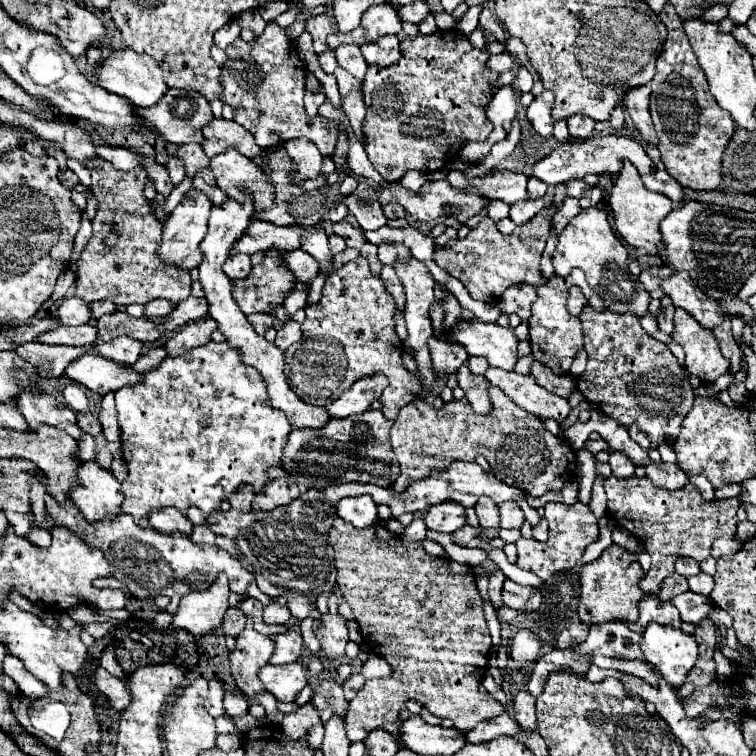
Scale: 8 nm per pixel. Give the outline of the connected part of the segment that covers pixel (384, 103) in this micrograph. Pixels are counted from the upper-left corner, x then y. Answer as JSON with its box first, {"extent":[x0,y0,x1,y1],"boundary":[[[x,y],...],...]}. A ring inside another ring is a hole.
{"extent":[362,29,500,181],"boundary":[[[458,29],[436,31],[432,35],[414,35],[400,41],[402,59],[390,67],[370,65],[362,83],[366,117],[364,117],[364,147],[370,163],[386,181],[400,181],[406,171],[416,169],[422,173],[434,173],[456,157],[458,149],[468,141],[486,141],[492,123],[486,119],[486,107],[490,105],[498,87],[500,73],[492,73],[486,67],[490,57],[488,49],[476,49]]]}

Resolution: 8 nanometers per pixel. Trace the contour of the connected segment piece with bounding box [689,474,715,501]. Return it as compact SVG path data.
M695 475L689 476L689 481L698 487L702 497L706 501L714 501L714 488L705 476Z

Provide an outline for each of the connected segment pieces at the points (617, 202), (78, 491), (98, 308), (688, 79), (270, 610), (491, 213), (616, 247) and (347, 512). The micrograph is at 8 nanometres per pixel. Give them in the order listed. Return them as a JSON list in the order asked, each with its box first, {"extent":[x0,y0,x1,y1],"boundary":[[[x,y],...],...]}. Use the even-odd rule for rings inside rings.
[{"extent":[608,161,672,255],"boundary":[[[622,161],[622,169],[612,185],[608,195],[608,207],[614,217],[616,233],[630,245],[630,247],[644,247],[650,255],[658,253],[660,243],[660,221],[672,211],[672,201],[660,193],[648,191],[638,175],[638,169],[630,161]]]},{"extent":[70,459,124,523],"boundary":[[[94,459],[80,465],[78,485],[70,491],[70,497],[90,523],[120,515],[120,503],[124,499],[116,477]]]},{"extent":[90,301,118,319],"boundary":[[[96,301],[96,303],[90,305],[90,309],[92,309],[94,317],[98,319],[98,317],[102,317],[106,313],[116,313],[118,305],[114,305],[114,301]]]},{"extent":[652,3,734,191],"boundary":[[[666,3],[660,11],[662,23],[668,27],[668,37],[660,57],[656,59],[656,75],[652,85],[652,121],[658,133],[660,159],[668,173],[682,185],[694,191],[712,191],[720,185],[722,151],[728,147],[734,125],[732,117],[720,109],[716,99],[708,89],[704,71],[700,69],[694,51],[690,49],[688,37],[682,29],[682,19],[676,9]]]},{"extent":[264,597,290,623],"boundary":[[[276,597],[274,603],[264,607],[264,621],[266,623],[286,623],[290,617],[288,607],[286,607],[286,597]]]},{"extent":[488,199,510,221],"boundary":[[[494,199],[494,201],[490,201],[490,205],[488,205],[488,217],[494,219],[494,221],[500,221],[500,219],[508,217],[508,209],[510,209],[510,207],[508,207],[504,201]]]},{"extent":[552,207,650,317],"boundary":[[[600,207],[584,209],[568,223],[568,227],[564,227],[564,233],[560,233],[558,239],[560,241],[552,253],[552,265],[556,275],[568,275],[574,267],[580,267],[586,273],[588,285],[604,299],[606,309],[624,313],[632,311],[638,317],[648,313],[650,295],[646,293],[638,277],[634,277],[628,271],[628,249],[612,231],[604,209]]]},{"extent":[336,495,378,529],"boundary":[[[360,495],[360,497],[352,497],[352,499],[340,499],[336,513],[340,519],[344,519],[360,529],[378,523],[376,503],[368,495]]]}]

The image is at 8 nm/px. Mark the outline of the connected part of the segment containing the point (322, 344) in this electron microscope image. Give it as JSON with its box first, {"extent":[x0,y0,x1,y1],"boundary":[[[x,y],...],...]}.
{"extent":[290,257,422,421],"boundary":[[[358,257],[332,273],[326,279],[320,303],[306,309],[306,319],[302,323],[302,339],[290,363],[290,381],[296,389],[294,393],[306,403],[326,405],[328,401],[334,401],[344,391],[348,391],[354,381],[370,377],[374,373],[382,373],[388,379],[388,387],[384,389],[384,417],[396,421],[400,409],[422,393],[422,385],[402,363],[402,341],[394,331],[394,313],[396,305],[392,295],[388,295],[384,281],[378,275],[372,275],[364,257]]]}

